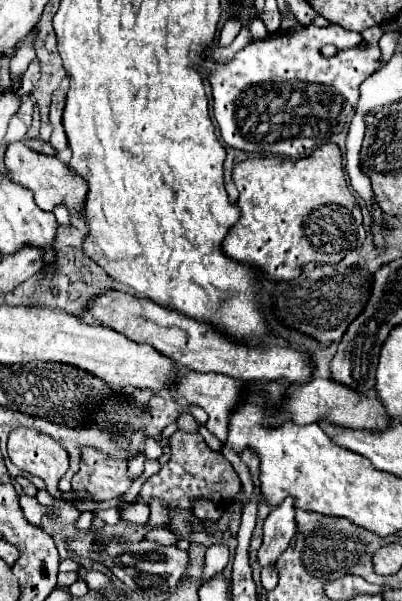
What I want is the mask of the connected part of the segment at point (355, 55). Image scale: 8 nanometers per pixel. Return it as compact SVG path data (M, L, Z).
M331 24L329 28L307 26L285 34L275 32L263 40L249 42L247 48L237 52L227 64L203 60L201 66L211 72L209 82L213 88L213 116L219 122L221 138L223 142L227 142L227 146L245 152L275 152L297 158L307 156L309 152L313 152L315 146L329 142L333 134L339 134L343 130L347 114L355 108L359 100L361 82L377 72L383 60L377 44L357 44L353 48L339 50L333 58L325 58L321 54L321 46L325 44L321 36L333 36L335 30L335 24Z

